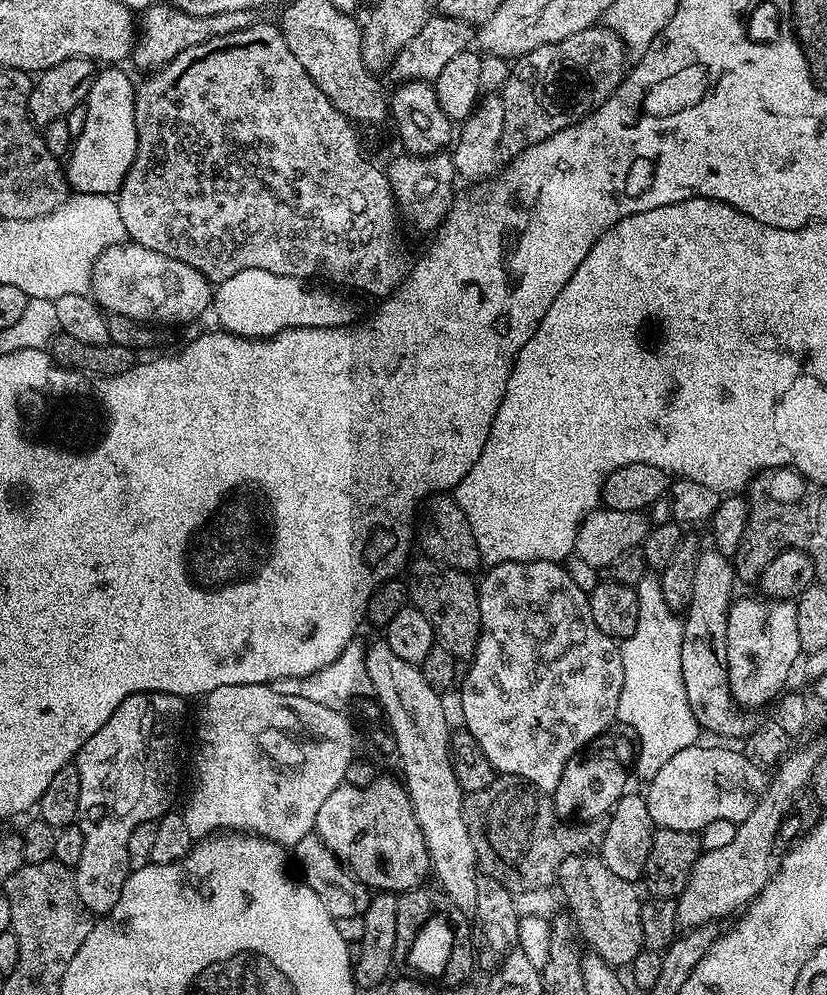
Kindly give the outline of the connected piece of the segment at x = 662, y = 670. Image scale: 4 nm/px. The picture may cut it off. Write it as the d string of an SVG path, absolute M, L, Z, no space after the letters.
M646 574L635 589L638 622L634 632L619 645L624 677L616 720L629 724L636 731L638 747L634 752L634 768L636 764L645 778L651 778L674 754L697 743L698 725L682 686L683 619L666 606L661 584L655 575Z

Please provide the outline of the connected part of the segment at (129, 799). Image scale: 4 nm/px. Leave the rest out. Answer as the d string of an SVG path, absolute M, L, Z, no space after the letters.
M139 692L133 696L128 696L118 706L118 710L114 710L114 714L110 714L106 726L102 726L102 730L98 730L98 734L91 736L80 747L80 753L76 755L74 767L78 770L78 778L80 779L78 823L82 830L82 858L78 858L78 866L74 870L74 875L78 898L82 898L85 908L88 909L89 913L95 914L97 917L102 917L110 910L114 910L114 902L118 902L118 894L122 894L122 886L126 882L130 871L128 867L130 830L134 830L134 826L156 822L173 807L172 795L176 792L176 747L180 744L180 719L184 716L184 704L186 704L185 697L166 694L165 692Z

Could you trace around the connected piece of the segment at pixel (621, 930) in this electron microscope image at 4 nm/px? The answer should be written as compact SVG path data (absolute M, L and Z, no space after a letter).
M581 854L566 858L558 873L558 888L564 891L564 900L583 943L607 964L620 970L631 965L632 959L644 947L640 906L642 896L636 893L635 883L618 878L599 855Z

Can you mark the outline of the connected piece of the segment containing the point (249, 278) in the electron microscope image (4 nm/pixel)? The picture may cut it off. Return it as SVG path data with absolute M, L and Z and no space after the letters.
M242 270L234 278L215 285L211 311L225 332L244 336L247 340L263 340L277 336L287 328L342 328L357 319L356 308L344 296L324 288L307 288L298 276L270 274L270 270Z

